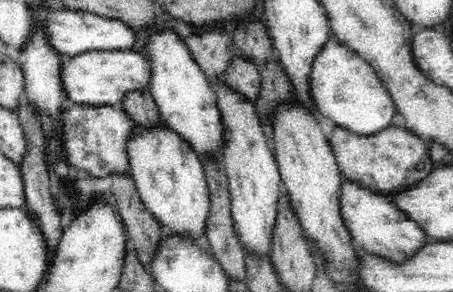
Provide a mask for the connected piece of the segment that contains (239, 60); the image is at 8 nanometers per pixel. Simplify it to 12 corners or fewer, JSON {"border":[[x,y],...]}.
{"border":[[236,54],[224,80],[248,100],[261,91],[260,69]]}

